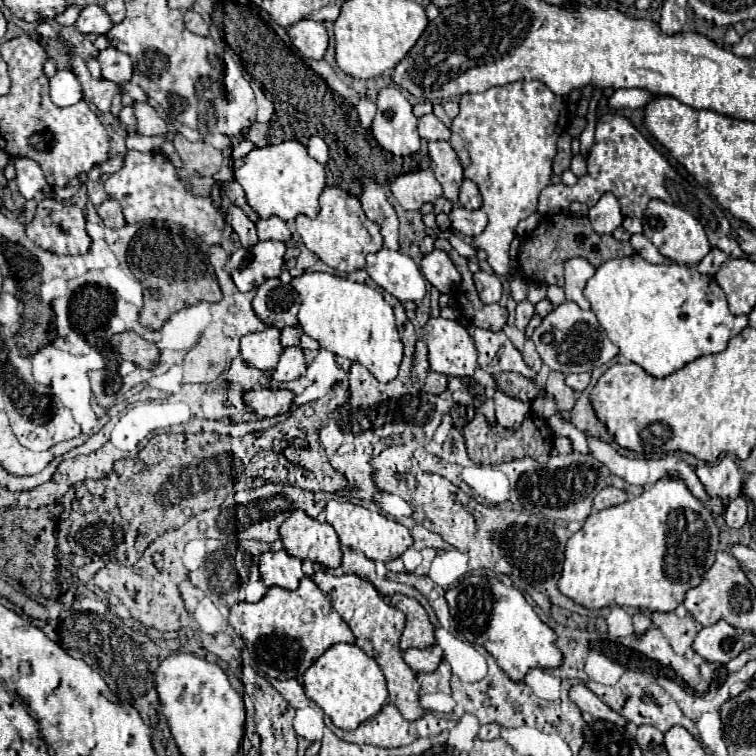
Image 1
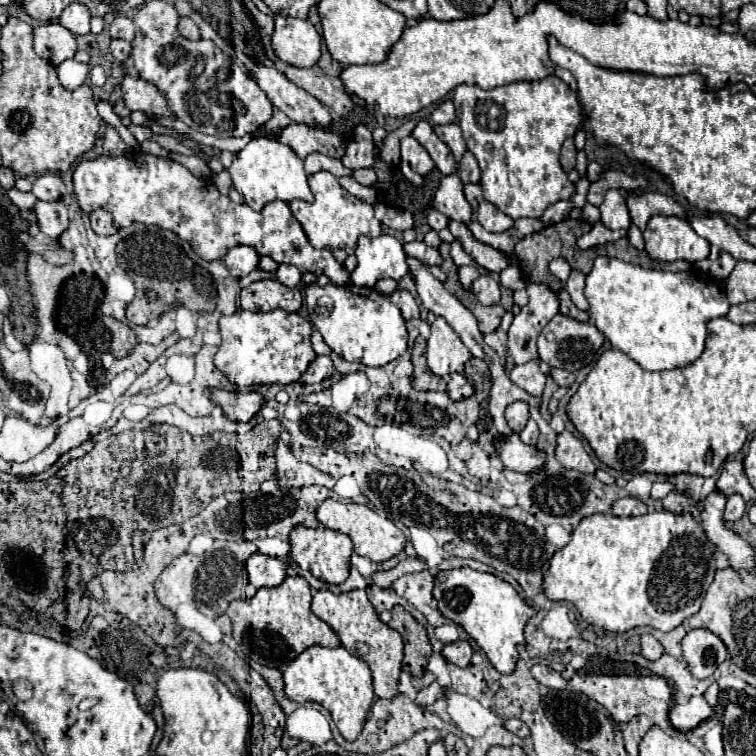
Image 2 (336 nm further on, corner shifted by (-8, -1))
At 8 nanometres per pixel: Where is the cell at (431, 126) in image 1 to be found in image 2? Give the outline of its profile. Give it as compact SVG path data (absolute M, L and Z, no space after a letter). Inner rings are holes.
M447 123L447 125L435 125L433 129L435 129L437 137L451 147L455 159L459 161L461 155L465 153L465 139L461 135L461 127L457 123Z

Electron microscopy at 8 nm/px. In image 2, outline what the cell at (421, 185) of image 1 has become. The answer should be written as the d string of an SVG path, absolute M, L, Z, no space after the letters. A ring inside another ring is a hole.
M457 173L441 179L439 189L433 197L433 207L453 221L467 223L473 217L471 205L467 203L467 199L463 195L463 181L459 179Z

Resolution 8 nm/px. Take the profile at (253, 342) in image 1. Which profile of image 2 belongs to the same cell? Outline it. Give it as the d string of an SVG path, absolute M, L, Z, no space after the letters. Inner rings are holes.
M235 311L229 317L219 319L219 331L223 343L215 355L215 365L239 387L263 385L263 383L295 383L307 369L315 351L311 349L311 325L297 313L269 311L251 313Z

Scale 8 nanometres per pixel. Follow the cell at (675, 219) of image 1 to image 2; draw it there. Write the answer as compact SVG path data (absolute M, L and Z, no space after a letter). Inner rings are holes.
M653 215L643 231L645 251L657 261L701 261L709 255L709 243L681 217Z

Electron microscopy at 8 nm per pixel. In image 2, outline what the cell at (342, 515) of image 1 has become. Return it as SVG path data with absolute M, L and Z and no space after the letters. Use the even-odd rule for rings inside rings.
M325 499L321 503L321 507L317 509L317 519L319 523L323 523L327 529L335 529L341 531L345 535L351 537L355 553L363 555L371 561L387 561L395 555L399 555L405 549L405 535L403 531L389 521L387 517L379 517L375 511L371 511L367 505L357 505L357 503L343 503L343 501L335 501L335 499Z

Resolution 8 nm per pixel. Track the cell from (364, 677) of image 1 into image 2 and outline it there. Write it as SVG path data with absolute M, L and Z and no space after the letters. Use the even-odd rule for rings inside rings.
M313 645L307 651L303 651L293 663L287 665L287 669L283 671L283 681L289 699L297 703L315 701L323 705L331 713L339 733L347 741L355 741L359 737L365 717L369 715L371 705L375 701L371 669L363 659L351 655L343 647L327 649L327 647Z

